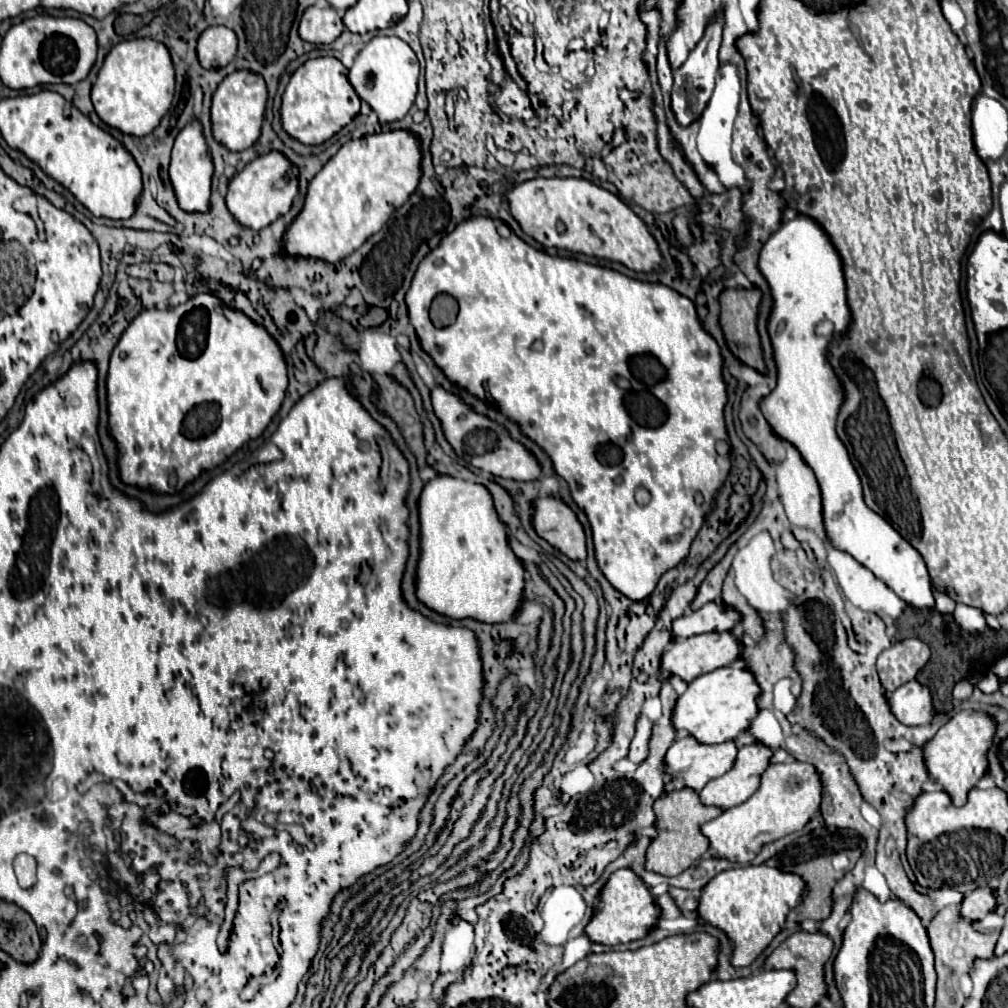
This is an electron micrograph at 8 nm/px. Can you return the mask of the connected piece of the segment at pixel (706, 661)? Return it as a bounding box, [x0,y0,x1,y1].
[661,632,741,682]

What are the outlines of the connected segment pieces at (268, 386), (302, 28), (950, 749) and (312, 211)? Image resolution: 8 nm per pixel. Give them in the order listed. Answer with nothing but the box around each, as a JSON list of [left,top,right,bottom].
[[107,294,289,494],[299,6,345,44],[925,710,997,806],[285,130,421,262]]

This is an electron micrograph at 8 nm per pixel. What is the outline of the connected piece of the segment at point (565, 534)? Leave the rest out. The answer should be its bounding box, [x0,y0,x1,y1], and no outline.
[533,496,587,562]

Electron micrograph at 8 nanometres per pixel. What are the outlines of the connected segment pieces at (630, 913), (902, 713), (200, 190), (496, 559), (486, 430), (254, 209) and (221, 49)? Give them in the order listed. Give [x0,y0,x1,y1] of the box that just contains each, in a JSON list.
[[585,868,661,946],[889,680,937,726],[169,120,213,212],[417,476,525,624],[431,386,541,482],[227,152,299,230],[197,26,237,68]]

